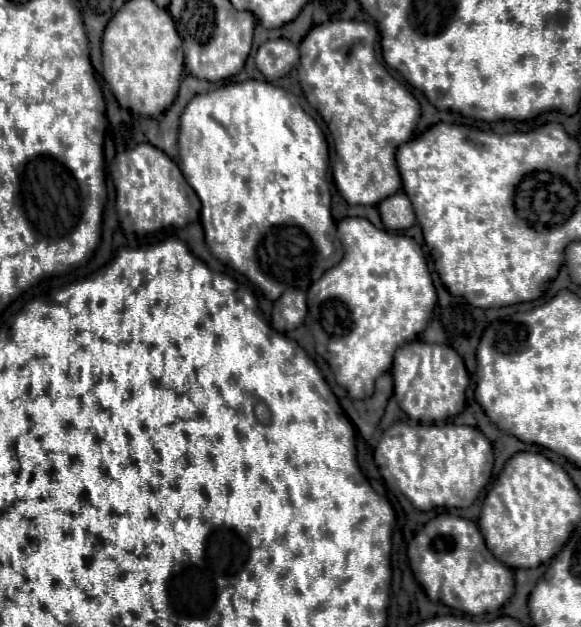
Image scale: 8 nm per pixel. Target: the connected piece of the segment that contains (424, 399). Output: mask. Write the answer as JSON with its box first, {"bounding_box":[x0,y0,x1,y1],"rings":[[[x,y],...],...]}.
{"bounding_box":[392,340,468,422],"rings":[[[418,340],[400,346],[394,354],[392,364],[394,396],[400,408],[418,422],[440,422],[448,420],[464,410],[468,372],[456,350],[442,344],[422,344]]]}

